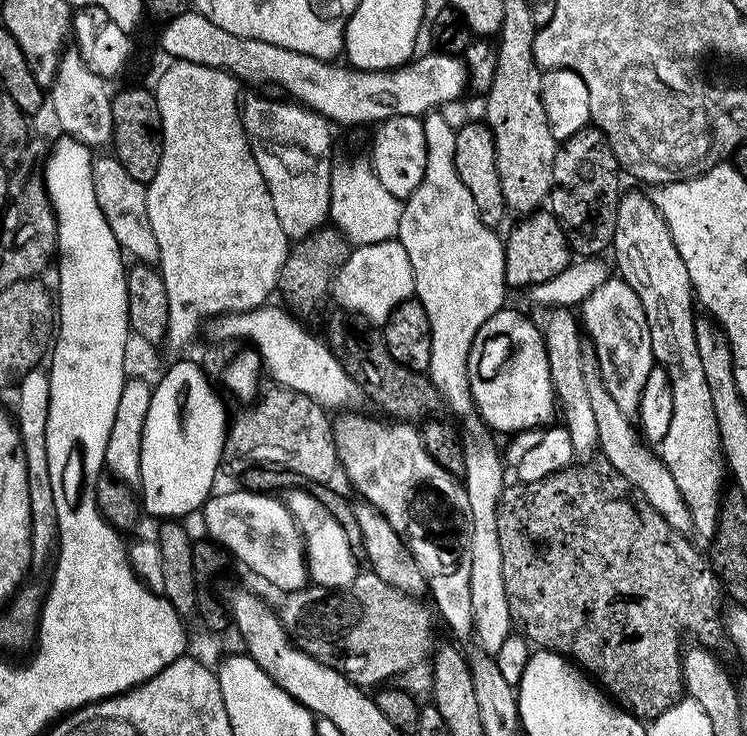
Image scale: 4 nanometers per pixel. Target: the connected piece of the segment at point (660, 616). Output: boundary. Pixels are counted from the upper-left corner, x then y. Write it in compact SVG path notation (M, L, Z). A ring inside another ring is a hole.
M576 462L567 468L563 468L560 472L555 472L553 476L547 476L542 478L538 482L530 482L529 484L522 484L519 482L512 482L512 485L505 487L503 491L499 493L499 500L496 503L496 521L498 522L498 546L502 546L502 582L506 586L506 598L508 599L508 605L510 606L510 614L513 621L518 625L519 631L523 633L525 637L533 645L536 644L540 648L545 648L548 652L557 652L560 656L569 656L576 664L581 664L606 691L609 692L611 699L615 701L617 705L623 711L629 712L634 717L655 718L668 707L669 704L676 703L682 695L682 677L680 674L680 657L682 655L682 643L680 639L683 638L684 632L712 632L716 628L716 599L722 596L722 589L720 581L716 578L716 573L712 571L709 561L700 557L700 552L691 544L689 537L680 532L676 532L674 529L669 528L667 521L658 514L657 510L654 510L653 506L650 506L650 502L646 500L639 492L633 488L633 486L618 472L605 462Z

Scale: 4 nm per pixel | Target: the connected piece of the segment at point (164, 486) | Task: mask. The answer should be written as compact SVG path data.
M180 360L177 364L169 363L166 367L164 377L159 385L153 387L152 401L150 402L150 410L146 414L146 422L144 423L144 437L142 438L142 450L140 451L140 474L138 483L140 488L144 491L142 495L143 511L149 512L152 516L164 516L160 518L184 518L180 516L188 516L191 512L199 513L204 503L212 496L216 487L216 471L221 471L222 465L220 462L220 455L224 449L224 438L230 427L230 420L224 413L224 404L216 397L217 389L214 387L213 381L209 380L208 376L199 363L191 364L188 360Z

